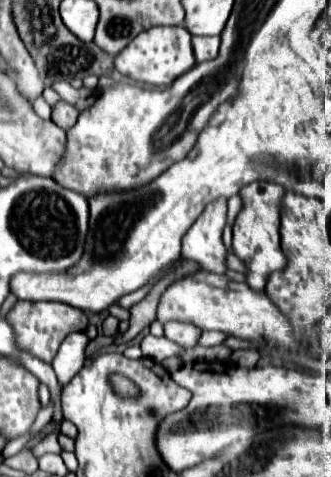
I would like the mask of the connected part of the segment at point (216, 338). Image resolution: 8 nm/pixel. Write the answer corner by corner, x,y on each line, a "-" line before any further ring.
213,330
213,332
203,332
199,344
201,344
201,346
215,346
215,344
223,344
227,338
229,338
229,334
223,334
223,332
217,332
217,330

